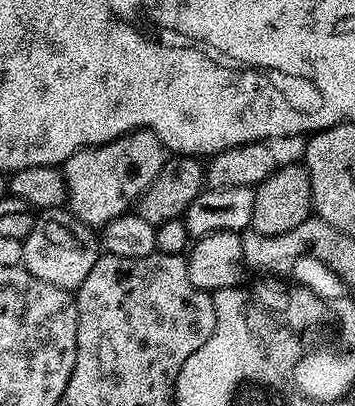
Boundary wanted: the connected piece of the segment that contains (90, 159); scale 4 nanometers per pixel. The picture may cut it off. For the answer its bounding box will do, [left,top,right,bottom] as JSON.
[62,130,165,228]

